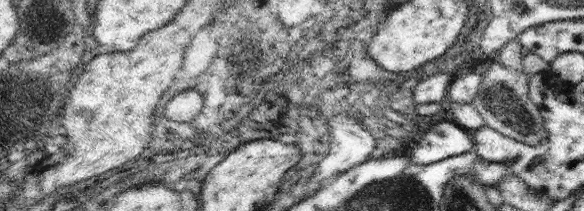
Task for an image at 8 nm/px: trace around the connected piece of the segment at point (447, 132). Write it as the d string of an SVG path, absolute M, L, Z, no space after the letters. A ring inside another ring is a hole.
M449 118L435 122L415 146L410 159L420 165L436 163L474 149L470 132Z

